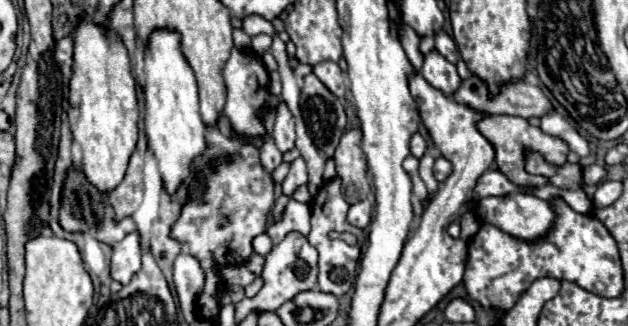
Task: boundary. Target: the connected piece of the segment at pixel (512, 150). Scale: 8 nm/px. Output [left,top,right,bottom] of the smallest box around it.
[476,114,570,184]

